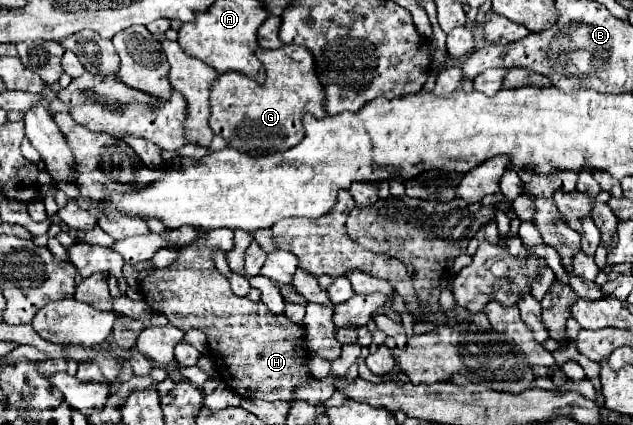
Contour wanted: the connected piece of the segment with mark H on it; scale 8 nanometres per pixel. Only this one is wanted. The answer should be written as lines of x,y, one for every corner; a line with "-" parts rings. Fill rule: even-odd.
229,228
209,230
205,238
199,238
195,244
191,244
187,248
181,248
181,256
171,266
157,268
155,272
151,272
145,278
145,282
141,282
141,286
139,286
141,294
143,294
145,302
151,306
151,310
163,312
175,328
179,328
183,332
197,328
207,334
207,342
209,342
209,350
211,350
213,362
215,362
217,376
227,384
227,388
237,392
241,398
261,398
267,402
293,400
295,388
313,378
309,372
309,366
307,366
309,350
305,346
305,328
301,324
287,320
283,313
282,318
261,316
259,311
264,308
263,304
251,302
249,298
239,298
233,294
229,280
225,276
221,276
211,262
211,254
215,250
229,252
231,248
233,248
233,230
229,230

